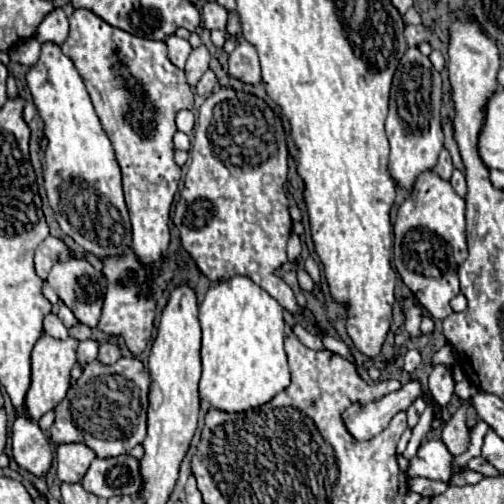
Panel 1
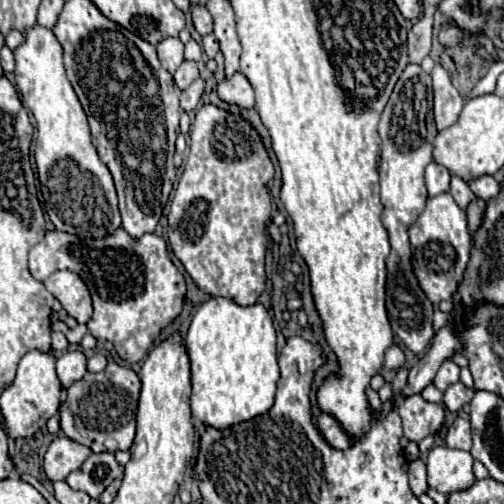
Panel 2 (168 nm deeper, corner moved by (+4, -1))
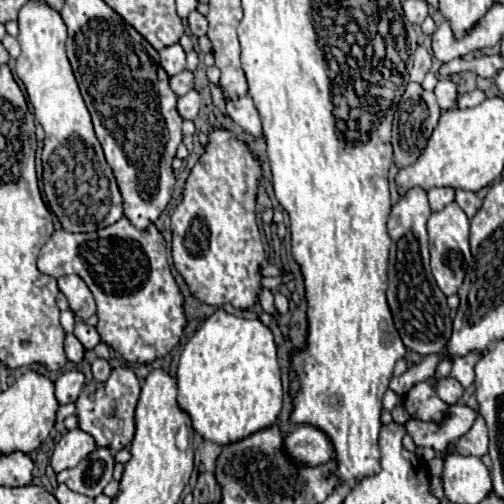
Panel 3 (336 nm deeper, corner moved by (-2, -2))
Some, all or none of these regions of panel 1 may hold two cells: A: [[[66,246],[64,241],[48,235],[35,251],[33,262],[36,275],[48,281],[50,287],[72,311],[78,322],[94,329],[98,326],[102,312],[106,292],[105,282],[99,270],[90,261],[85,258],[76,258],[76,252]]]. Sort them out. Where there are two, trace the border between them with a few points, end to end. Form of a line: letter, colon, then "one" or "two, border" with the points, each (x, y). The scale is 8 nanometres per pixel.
A: two, border (75, 258), (72, 256), (59, 260), (51, 268), (47, 278)

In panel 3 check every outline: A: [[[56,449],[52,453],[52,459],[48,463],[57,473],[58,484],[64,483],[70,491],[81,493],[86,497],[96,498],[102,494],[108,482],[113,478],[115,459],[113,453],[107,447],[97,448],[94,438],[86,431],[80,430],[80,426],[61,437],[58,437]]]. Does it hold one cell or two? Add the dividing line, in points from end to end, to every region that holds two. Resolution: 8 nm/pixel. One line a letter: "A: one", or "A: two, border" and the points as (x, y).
A: two, border (96, 448), (74, 466), (65, 468), (57, 474)

